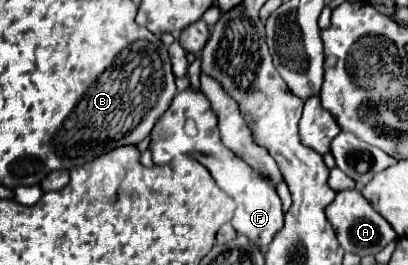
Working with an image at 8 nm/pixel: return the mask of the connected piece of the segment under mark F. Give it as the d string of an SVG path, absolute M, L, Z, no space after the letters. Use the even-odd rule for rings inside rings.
M189 86L185 92L177 92L177 96L173 98L173 104L169 104L169 112L165 112L161 120L157 120L149 136L151 136L149 150L153 154L153 164L159 164L159 166L169 164L179 154L195 156L199 162L205 164L205 168L209 168L217 186L235 200L237 208L231 220L233 228L245 234L257 246L261 248L269 246L273 236L283 228L281 200L273 184L269 184L265 176L261 176L259 172L253 172L253 168L249 168L249 164L245 164L241 156L233 156L233 152L229 152L229 148L221 144L221 136L217 132L217 114L209 106L209 100L203 96L201 90L193 90ZM187 122L193 122L193 130L187 130Z

